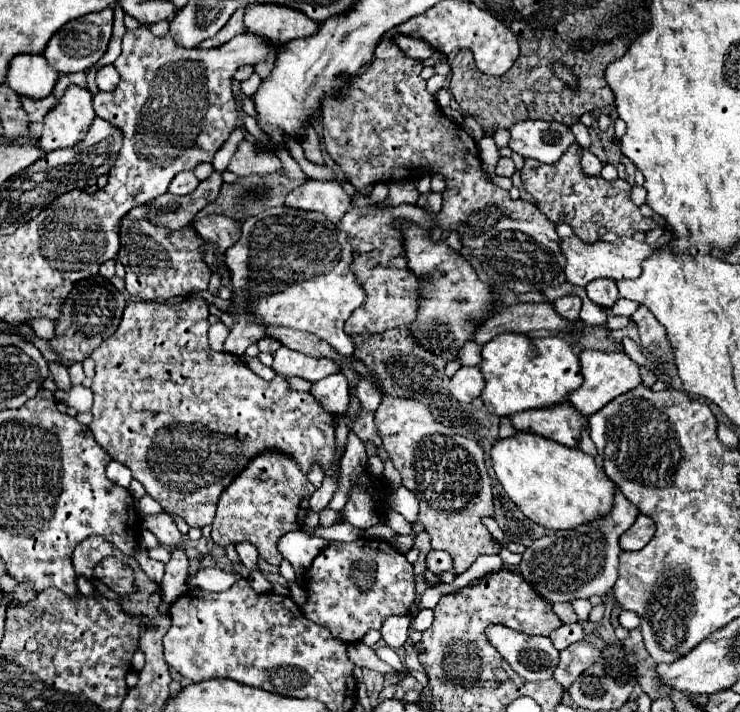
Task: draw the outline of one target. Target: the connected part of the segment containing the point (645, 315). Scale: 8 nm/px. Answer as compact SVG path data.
M640 306L630 316L630 320L638 326L642 346L646 346L646 352L652 358L660 358L662 362L674 362L670 342L666 342L666 332L662 330L662 326L658 326L654 314L650 314L644 306Z

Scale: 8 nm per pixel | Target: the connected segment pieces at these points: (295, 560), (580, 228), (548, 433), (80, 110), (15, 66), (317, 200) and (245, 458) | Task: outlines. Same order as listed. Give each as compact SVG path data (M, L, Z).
M304 530L298 532L290 532L286 536L280 538L278 550L280 554L294 566L296 574L304 574L312 560L330 544L330 540L324 540L320 536L308 534Z
M572 144L558 162L542 164L538 160L526 160L522 168L522 184L538 202L538 208L554 222L572 226L574 234L586 242L600 240L598 230L604 226L616 236L632 236L640 230L654 230L656 222L640 214L640 210L630 200L630 184L626 180L604 180L602 176L588 178L580 170L582 148Z
M568 402L548 410L526 410L512 414L510 422L516 432L538 434L568 448L578 446L580 430L586 426L586 418L582 418Z
M76 84L68 86L66 94L42 122L42 148L52 152L78 144L86 136L94 118L96 114L92 108L92 94Z
M16 54L6 74L6 84L28 98L46 98L56 80L58 72L40 54Z
M306 180L302 186L298 186L286 196L286 206L322 212L332 222L338 222L350 206L350 196L338 182Z
M190 298L180 304L130 302L114 336L92 354L96 376L92 384L94 420L90 430L96 442L114 460L132 470L134 480L146 488L164 512L180 516L194 528L212 524L220 494L252 458L266 450L294 458L304 474L318 464L330 476L330 466L340 464L342 458L336 458L334 416L310 392L288 388L282 376L262 380L238 356L214 352L208 344L208 314L208 304L202 298Z

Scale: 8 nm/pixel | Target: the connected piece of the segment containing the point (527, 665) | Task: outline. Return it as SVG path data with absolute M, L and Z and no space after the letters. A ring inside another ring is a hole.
M506 626L486 630L490 644L526 680L550 680L558 664L558 650L546 636L528 636Z

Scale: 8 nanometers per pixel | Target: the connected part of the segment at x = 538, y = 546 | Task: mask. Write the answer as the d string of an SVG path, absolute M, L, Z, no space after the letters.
M616 492L612 514L594 520L578 530L554 532L544 536L526 548L520 564L520 574L530 586L548 602L572 602L578 598L604 596L612 590L618 576L618 554L620 536L632 526L632 504Z

